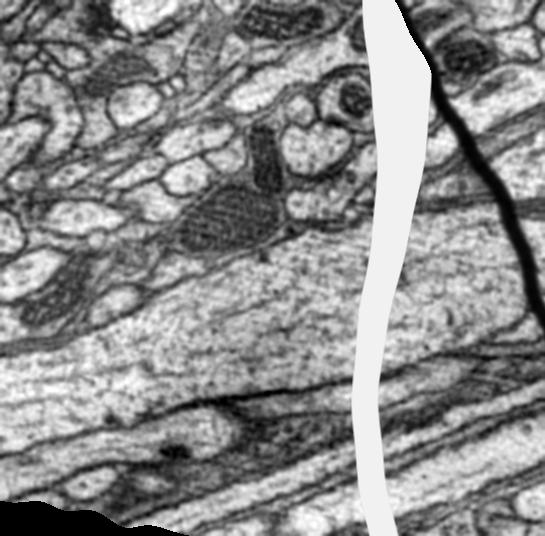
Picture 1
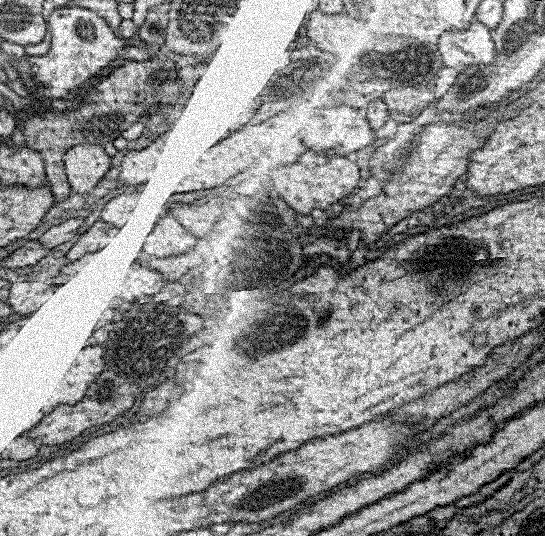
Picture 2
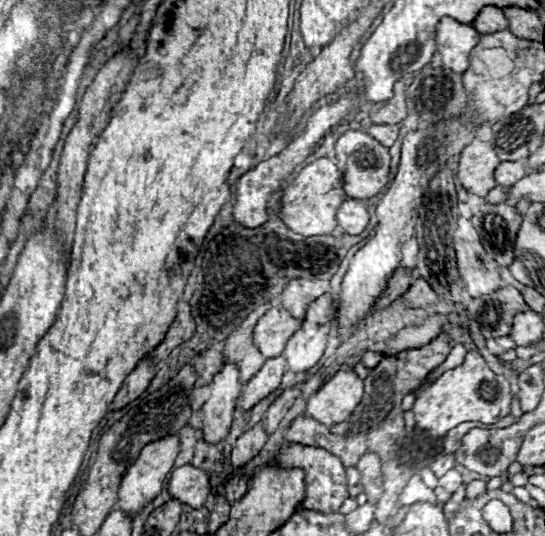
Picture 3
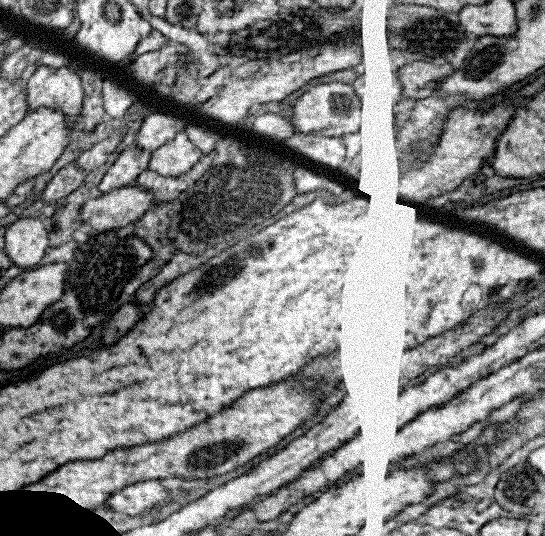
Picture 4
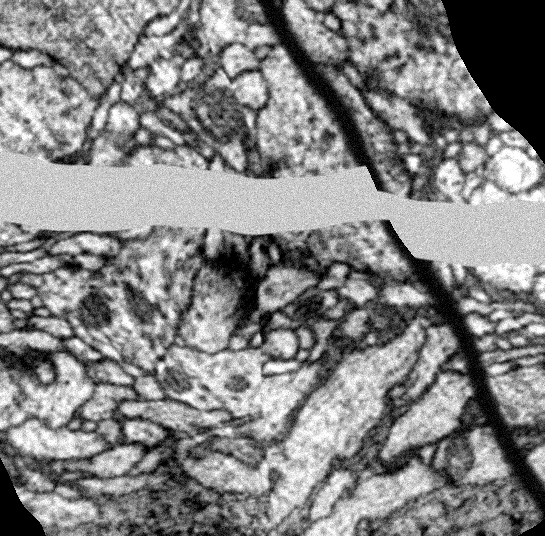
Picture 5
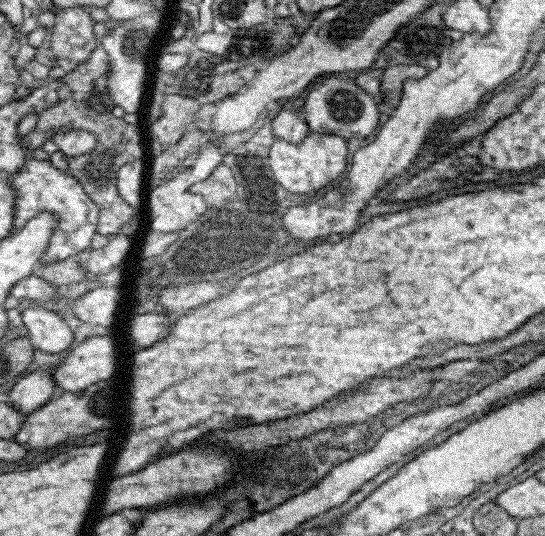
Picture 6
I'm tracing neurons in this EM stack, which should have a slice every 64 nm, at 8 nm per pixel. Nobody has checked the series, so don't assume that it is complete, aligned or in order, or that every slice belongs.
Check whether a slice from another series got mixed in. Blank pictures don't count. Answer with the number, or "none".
5

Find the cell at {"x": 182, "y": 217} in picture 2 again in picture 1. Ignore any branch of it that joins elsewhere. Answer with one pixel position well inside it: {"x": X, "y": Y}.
{"x": 229, "y": 161}

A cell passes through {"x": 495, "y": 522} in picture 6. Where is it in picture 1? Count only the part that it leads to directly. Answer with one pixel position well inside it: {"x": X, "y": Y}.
{"x": 496, "y": 519}

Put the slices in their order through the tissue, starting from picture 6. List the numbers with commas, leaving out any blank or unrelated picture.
6, 1, 3, 4, 2

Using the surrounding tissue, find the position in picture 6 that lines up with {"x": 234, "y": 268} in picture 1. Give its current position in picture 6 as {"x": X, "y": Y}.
{"x": 238, "y": 289}

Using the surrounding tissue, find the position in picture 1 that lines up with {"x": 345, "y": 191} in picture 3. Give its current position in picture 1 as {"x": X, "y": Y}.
{"x": 321, "y": 119}

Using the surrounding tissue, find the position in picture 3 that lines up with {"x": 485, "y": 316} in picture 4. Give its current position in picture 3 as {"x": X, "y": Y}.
{"x": 134, "y": 50}

